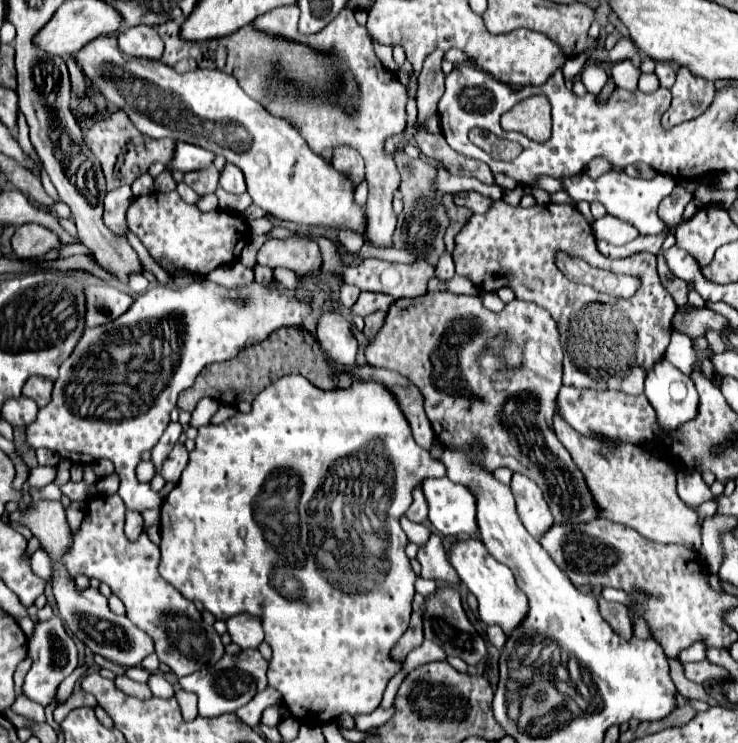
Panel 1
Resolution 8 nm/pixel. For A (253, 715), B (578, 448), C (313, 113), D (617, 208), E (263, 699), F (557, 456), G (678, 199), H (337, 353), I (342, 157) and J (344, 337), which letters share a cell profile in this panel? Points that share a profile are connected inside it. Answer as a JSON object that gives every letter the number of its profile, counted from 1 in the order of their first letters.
{"A":1,"B":2,"C":3,"D":4,"E":1,"F":5,"G":6,"H":7,"I":8,"J":7}

